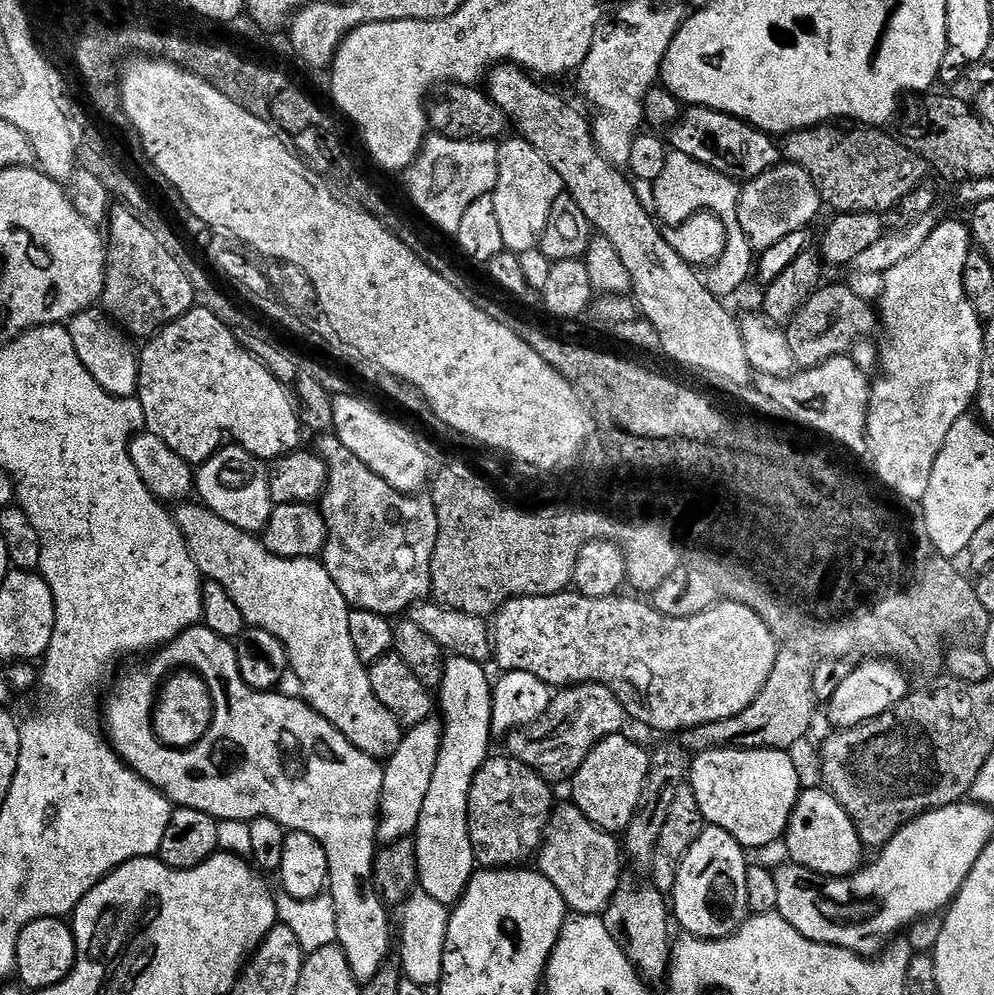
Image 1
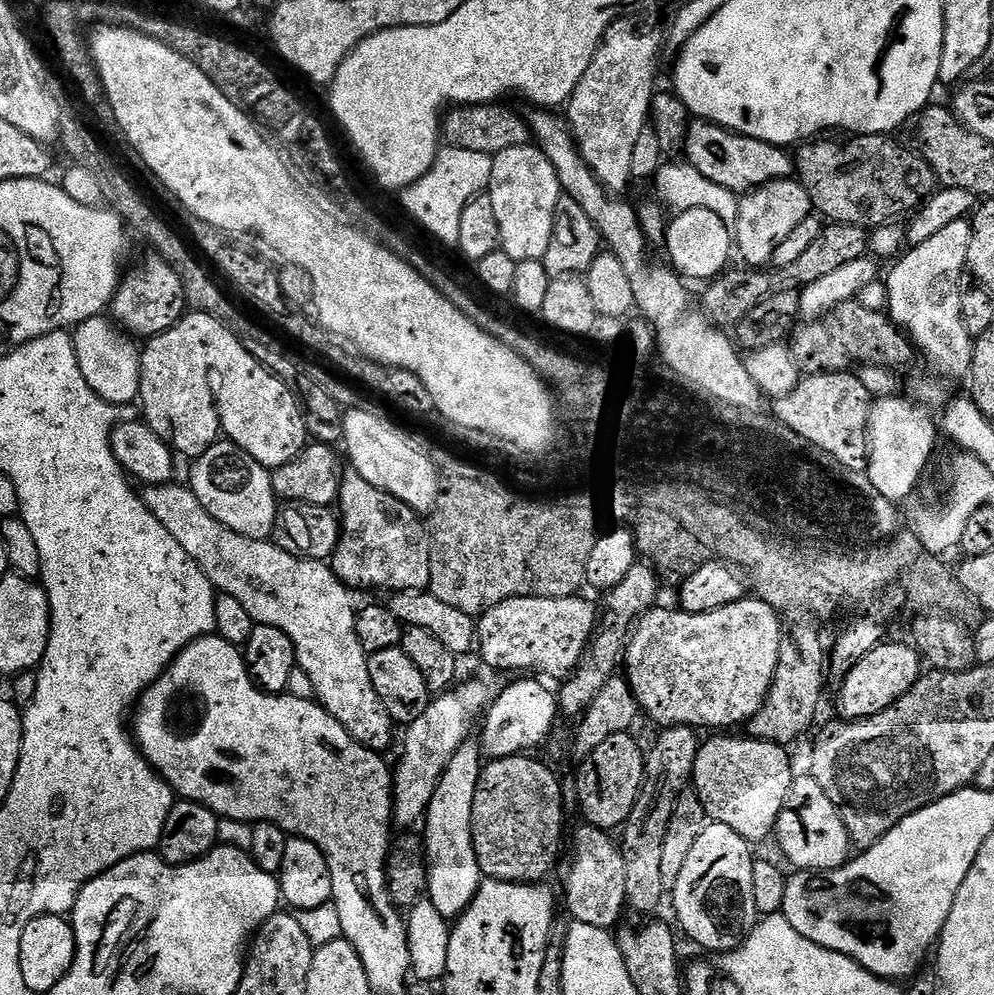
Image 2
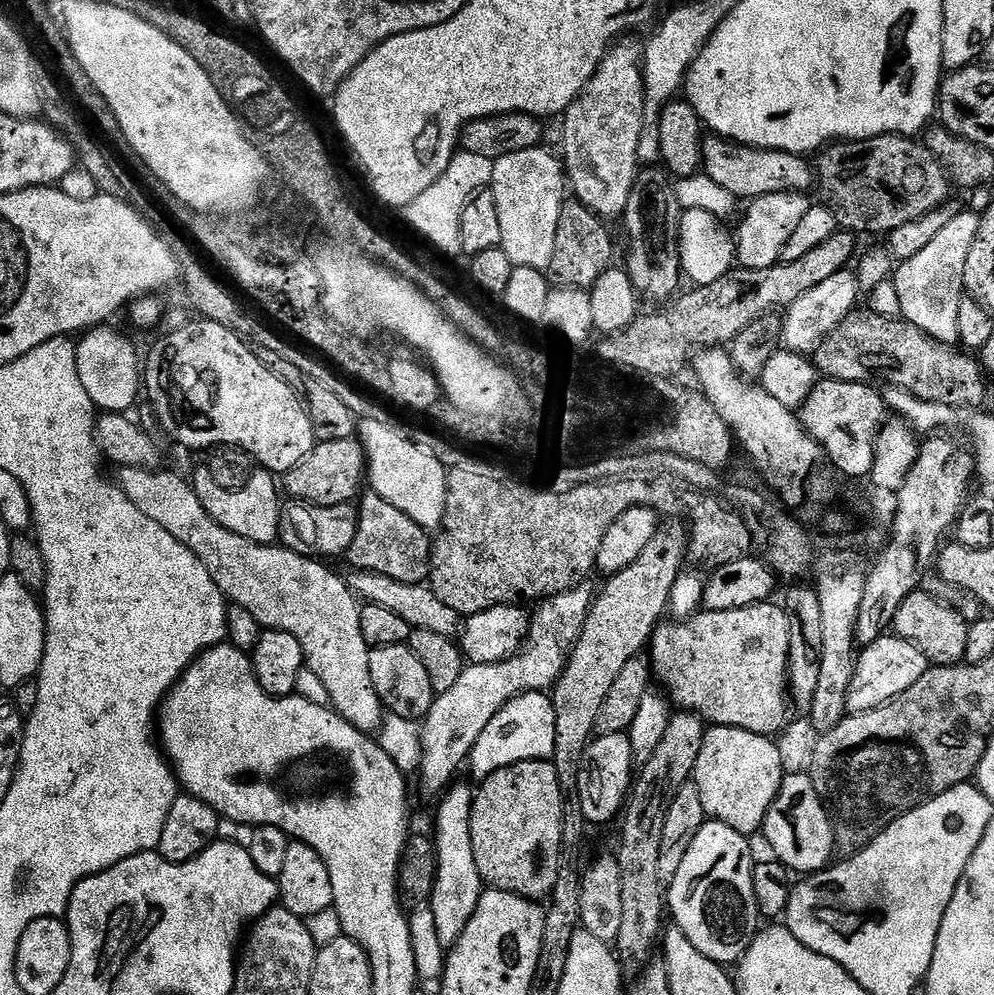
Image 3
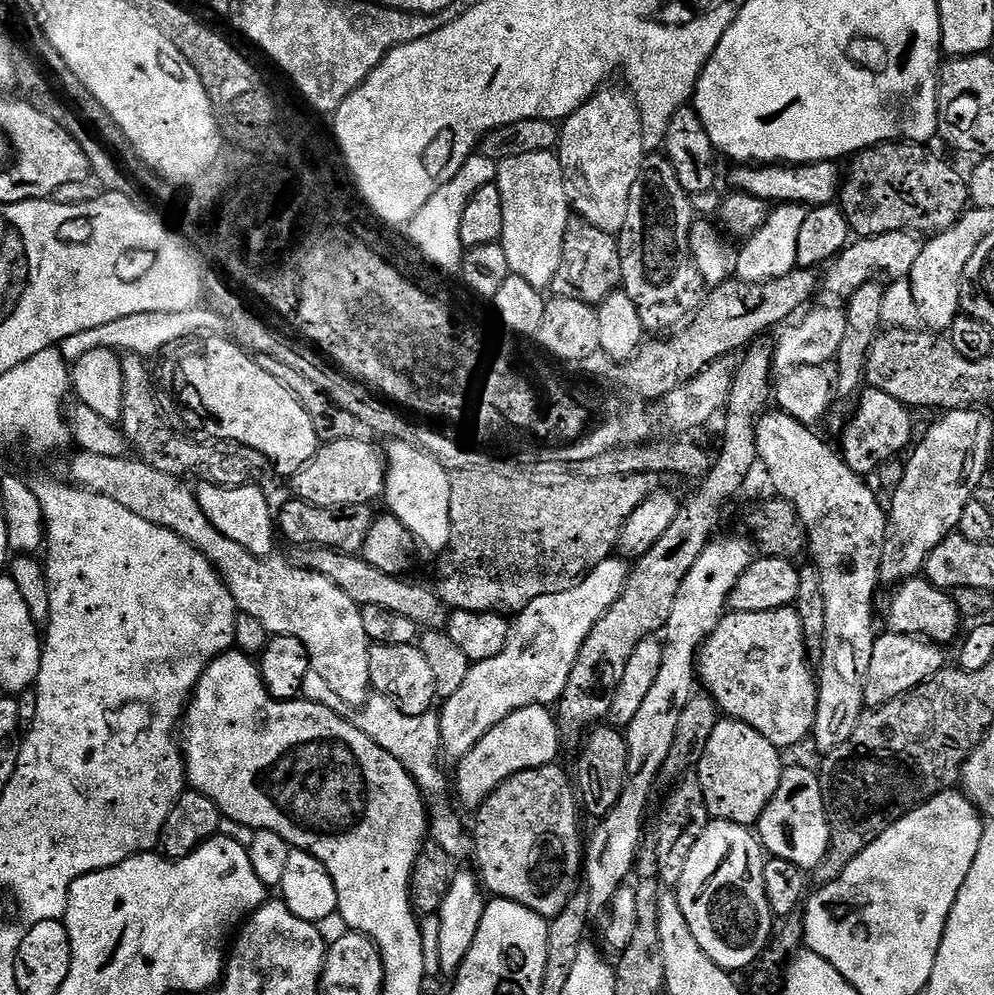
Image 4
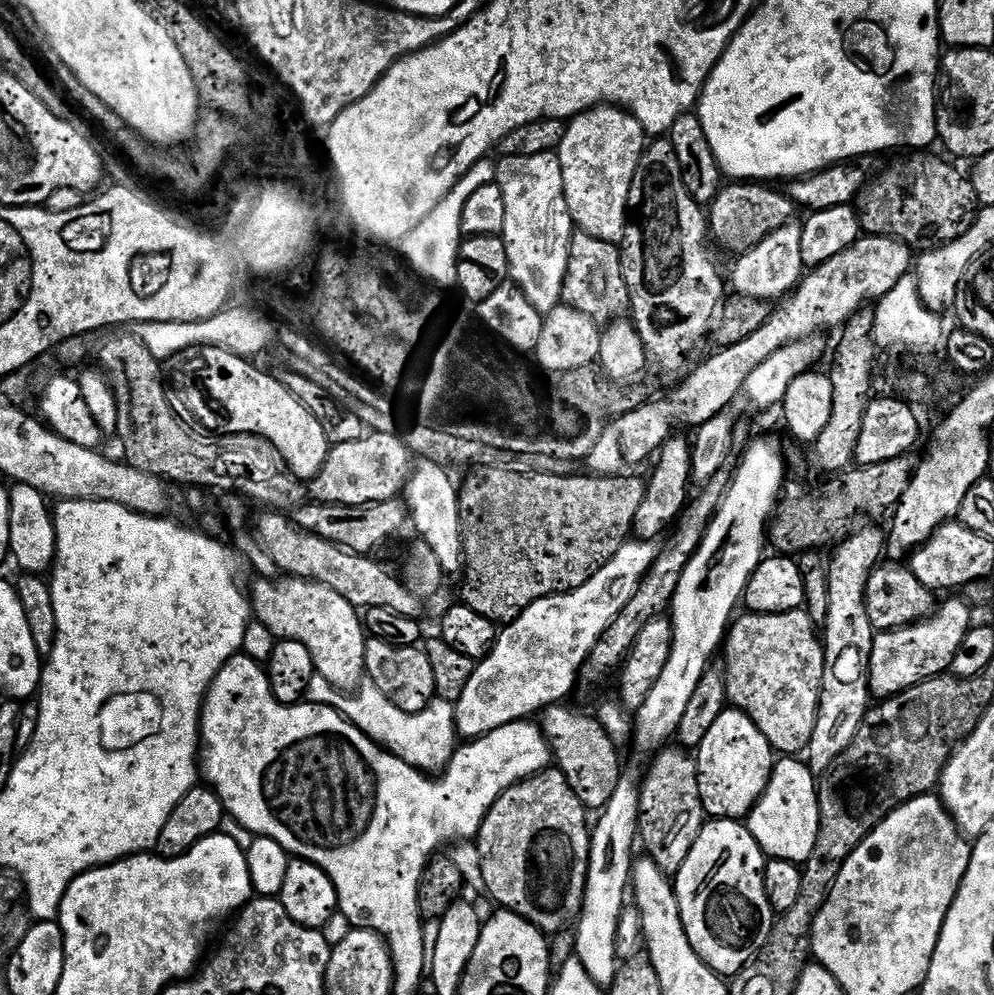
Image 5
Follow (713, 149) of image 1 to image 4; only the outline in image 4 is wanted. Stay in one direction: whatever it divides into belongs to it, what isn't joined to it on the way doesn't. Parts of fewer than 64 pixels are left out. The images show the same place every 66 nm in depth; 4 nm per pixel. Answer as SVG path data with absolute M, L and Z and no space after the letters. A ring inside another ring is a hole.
M820 160L817 164L762 164L736 166L732 172L731 187L754 198L767 200L769 205L803 204L811 210L827 204L836 204L842 183L841 165L834 160Z

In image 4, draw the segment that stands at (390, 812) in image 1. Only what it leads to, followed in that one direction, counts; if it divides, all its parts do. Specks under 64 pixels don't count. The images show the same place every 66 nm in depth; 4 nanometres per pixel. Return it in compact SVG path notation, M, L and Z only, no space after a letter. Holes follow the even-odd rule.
M611 556L599 563L598 566L579 584L571 590L564 590L559 594L546 594L530 602L528 607L521 611L509 631L507 644L502 653L494 658L484 659L473 663L473 666L462 682L461 689L443 703L440 710L440 734L442 748L453 762L459 762L468 755L486 733L511 713L518 709L529 708L531 705L544 707L555 705L563 696L570 678L570 672L582 650L586 638L592 628L602 619L604 614L620 599L628 582L630 566L623 559L618 560Z

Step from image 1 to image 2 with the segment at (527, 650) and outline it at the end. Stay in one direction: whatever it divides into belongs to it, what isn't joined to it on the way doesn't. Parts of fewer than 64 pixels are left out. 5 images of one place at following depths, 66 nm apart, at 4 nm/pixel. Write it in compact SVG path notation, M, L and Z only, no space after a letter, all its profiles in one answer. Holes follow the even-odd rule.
M577 594L567 596L566 598L538 598L537 596L519 596L518 598L506 598L506 602L498 602L498 606L488 608L479 617L476 626L476 648L480 656L484 659L484 664L488 668L497 668L500 672L516 672L512 674L526 674L530 668L536 672L545 672L548 676L560 676L559 678L568 678L575 671L579 662L584 657L585 649L591 643L593 635L598 625L598 608L591 604L588 600L583 600L583 595ZM745 598L734 602L733 604L727 604L722 606L718 610L713 612L703 612L702 614L694 614L693 612L686 612L683 610L675 610L676 612L671 612L668 608L660 608L660 606L653 606L645 612L644 615L641 615L639 619L636 620L634 627L630 632L630 639L627 641L626 647L623 649L623 659L622 664L625 668L628 667L628 672L626 671L626 679L628 685L632 688L632 693L636 695L636 702L640 706L640 711L646 717L649 716L652 720L657 720L660 723L660 726L671 726L673 724L685 724L687 728L695 728L697 730L703 730L703 728L716 728L712 730L732 730L735 724L740 724L740 726L747 725L748 721L751 720L754 714L758 714L758 710L764 705L768 698L768 692L772 688L772 683L774 682L774 674L778 670L778 656L780 654L780 638L782 635L782 617L774 609L767 605L766 602L757 599L757 598Z

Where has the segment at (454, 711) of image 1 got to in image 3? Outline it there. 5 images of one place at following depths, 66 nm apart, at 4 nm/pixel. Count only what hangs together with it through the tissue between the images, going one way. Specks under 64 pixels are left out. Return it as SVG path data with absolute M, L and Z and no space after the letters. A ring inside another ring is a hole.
M459 782L453 783L447 789L444 801L436 812L436 889L432 892L430 909L437 923L438 938L445 946L455 945L462 932L474 918L474 910L480 901L482 881L480 871L474 862L474 846L470 842L470 814L472 813L473 789Z

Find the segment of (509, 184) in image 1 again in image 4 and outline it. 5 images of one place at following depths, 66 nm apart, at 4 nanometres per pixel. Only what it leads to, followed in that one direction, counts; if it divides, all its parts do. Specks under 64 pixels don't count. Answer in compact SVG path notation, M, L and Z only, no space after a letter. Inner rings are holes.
M555 151L538 154L518 154L518 158L499 161L494 183L502 194L502 238L506 250L506 262L512 267L511 275L521 276L539 290L551 289L562 262L562 242L566 238L566 226L570 219L568 191L559 155Z

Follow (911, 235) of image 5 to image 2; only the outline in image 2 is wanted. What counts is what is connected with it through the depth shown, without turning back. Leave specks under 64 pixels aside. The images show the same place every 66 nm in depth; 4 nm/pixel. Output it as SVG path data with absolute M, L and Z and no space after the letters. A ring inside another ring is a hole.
M849 135L848 140L816 138L804 142L794 152L794 172L812 198L812 207L825 221L854 224L869 230L899 221L900 216L915 213L937 191L936 172L907 143L899 144L891 135Z

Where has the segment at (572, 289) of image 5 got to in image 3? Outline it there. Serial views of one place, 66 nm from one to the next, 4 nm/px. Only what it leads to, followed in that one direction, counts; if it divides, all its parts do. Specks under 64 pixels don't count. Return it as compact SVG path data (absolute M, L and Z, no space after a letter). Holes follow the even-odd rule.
M575 198L565 199L562 214L558 218L558 235L554 240L554 258L551 275L556 275L561 285L570 288L591 289L602 278L607 268L613 267L612 236L601 217Z

